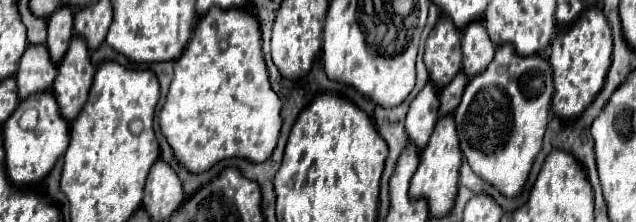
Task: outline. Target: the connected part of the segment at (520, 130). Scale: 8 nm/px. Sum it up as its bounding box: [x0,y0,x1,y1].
[454,44,552,198]

